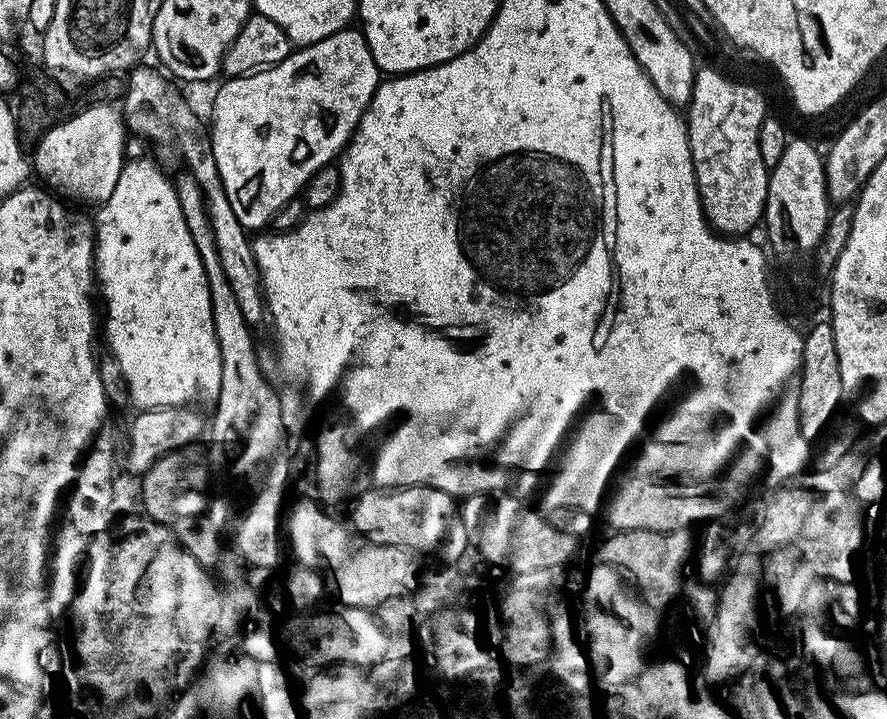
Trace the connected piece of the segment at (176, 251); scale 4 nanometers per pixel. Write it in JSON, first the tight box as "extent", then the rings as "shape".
{"extent":[94,160,222,411],"shape":[[[132,160],[125,163],[124,168],[115,183],[114,192],[107,198],[104,204],[99,205],[95,213],[94,223],[96,226],[96,267],[94,269],[98,288],[104,291],[108,299],[108,344],[111,355],[115,356],[118,366],[122,366],[122,374],[126,374],[128,389],[132,395],[131,403],[139,411],[148,411],[156,408],[169,408],[170,406],[192,406],[204,404],[211,405],[218,398],[222,386],[222,358],[218,350],[218,338],[214,330],[214,318],[210,306],[210,286],[206,278],[206,270],[202,266],[202,258],[198,250],[194,250],[194,238],[190,238],[186,230],[186,218],[180,216],[180,207],[176,197],[175,187],[170,183],[167,176],[152,160]]]}

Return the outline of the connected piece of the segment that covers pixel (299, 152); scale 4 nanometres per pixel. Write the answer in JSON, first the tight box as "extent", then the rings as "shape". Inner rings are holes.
{"extent":[210,26,382,230],"shape":[[[349,26],[318,42],[297,47],[274,66],[223,82],[212,104],[212,124],[210,120],[218,174],[238,222],[249,230],[264,230],[295,196],[297,199],[303,193],[315,172],[343,153],[362,114],[370,106],[376,88],[382,83],[382,73],[374,62],[374,54],[370,54],[363,31]]]}

